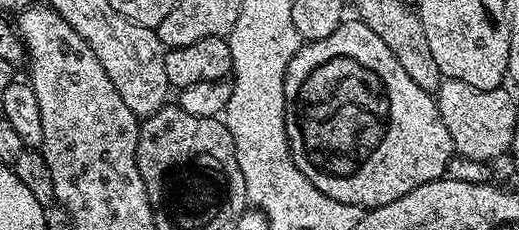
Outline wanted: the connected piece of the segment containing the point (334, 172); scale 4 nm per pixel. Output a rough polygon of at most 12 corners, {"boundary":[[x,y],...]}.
{"boundary":[[356,18],[284,79],[294,166],[364,210],[441,179],[433,93]]}

